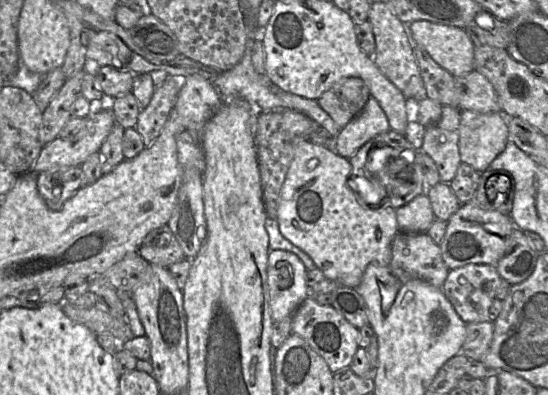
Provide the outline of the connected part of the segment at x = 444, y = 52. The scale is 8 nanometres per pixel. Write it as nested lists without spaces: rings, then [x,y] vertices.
[[[418,20],[407,25],[412,39],[454,77],[474,70],[474,44],[464,29]]]

